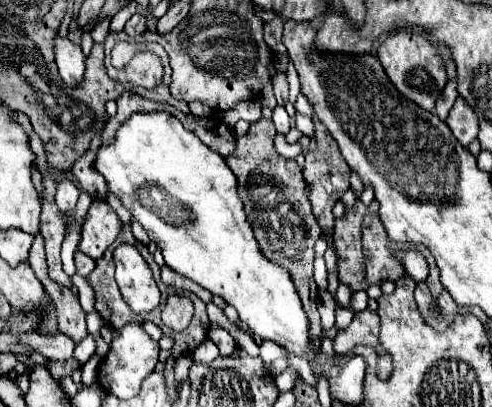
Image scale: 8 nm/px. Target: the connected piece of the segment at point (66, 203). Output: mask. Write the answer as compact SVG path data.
M65 179L65 181L59 181L57 183L57 207L61 211L73 211L75 205L77 205L77 197L79 197L79 189L73 181Z

